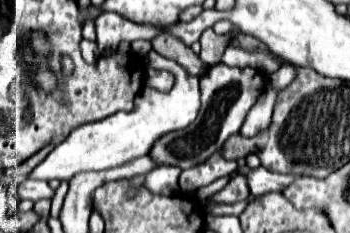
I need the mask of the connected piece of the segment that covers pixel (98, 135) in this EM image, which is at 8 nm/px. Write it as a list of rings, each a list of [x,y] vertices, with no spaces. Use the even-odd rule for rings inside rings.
[[[151,50],[147,54],[147,64],[157,70],[169,70],[175,74],[175,86],[169,92],[159,92],[155,88],[143,88],[135,98],[135,108],[131,112],[117,112],[113,116],[107,116],[105,120],[83,124],[75,128],[61,144],[57,144],[49,156],[33,168],[29,178],[35,180],[71,180],[71,176],[79,172],[99,172],[109,170],[111,166],[123,166],[139,156],[149,154],[151,144],[155,140],[163,138],[167,132],[183,130],[187,128],[199,114],[201,108],[201,92],[199,92],[199,80],[195,76],[185,74],[185,70],[173,62],[161,56],[159,52]],[[133,146],[133,148],[129,148]],[[119,150],[131,150],[131,152],[119,152]]]

